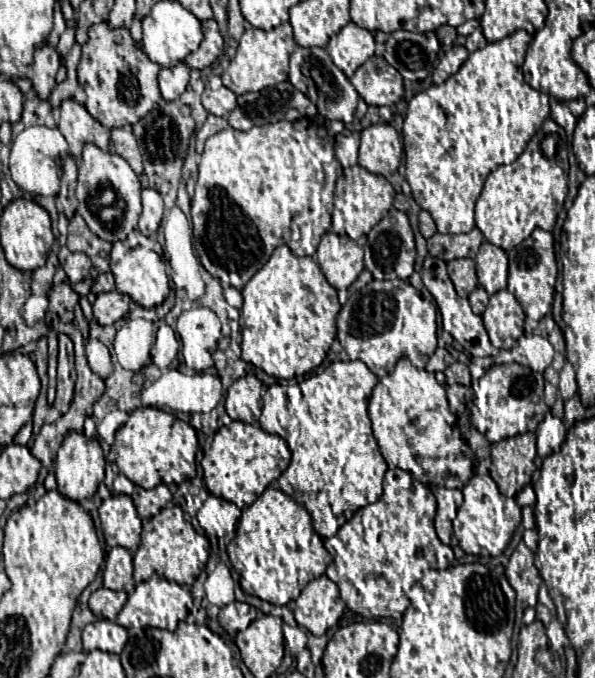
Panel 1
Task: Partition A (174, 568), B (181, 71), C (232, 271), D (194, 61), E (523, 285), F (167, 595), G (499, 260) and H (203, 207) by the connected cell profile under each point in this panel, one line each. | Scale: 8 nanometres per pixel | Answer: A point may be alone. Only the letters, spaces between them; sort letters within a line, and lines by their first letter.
A
B
C H
D
E
F
G

